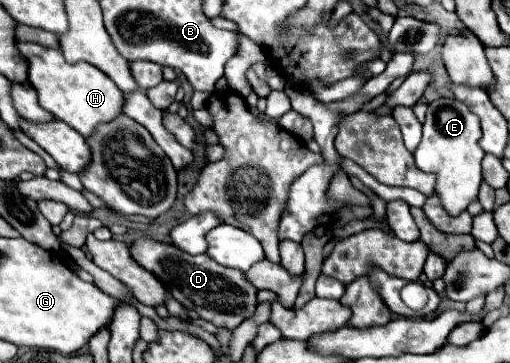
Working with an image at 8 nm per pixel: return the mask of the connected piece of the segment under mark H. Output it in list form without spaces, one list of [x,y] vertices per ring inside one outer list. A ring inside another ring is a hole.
[[[18,43],[20,53],[28,59],[28,81],[38,91],[40,105],[48,109],[56,119],[76,129],[82,137],[94,135],[98,125],[104,125],[122,115],[126,95],[116,83],[90,63],[66,63],[62,51],[48,51],[34,43]]]

